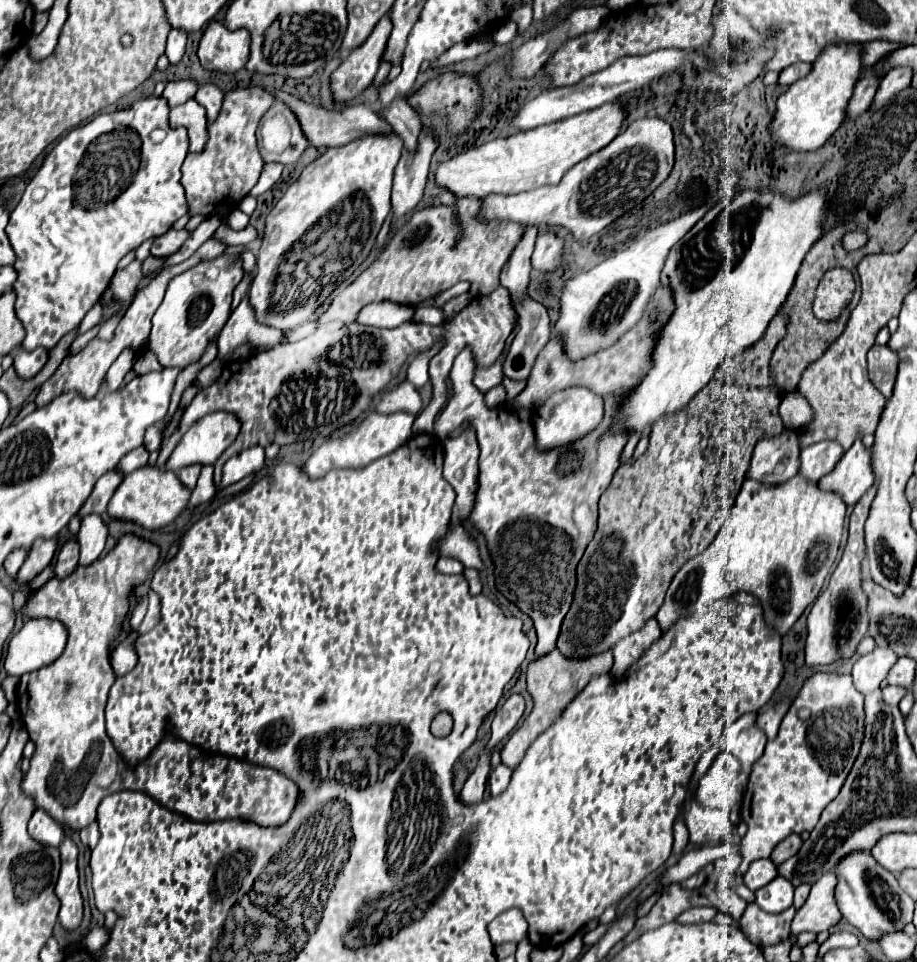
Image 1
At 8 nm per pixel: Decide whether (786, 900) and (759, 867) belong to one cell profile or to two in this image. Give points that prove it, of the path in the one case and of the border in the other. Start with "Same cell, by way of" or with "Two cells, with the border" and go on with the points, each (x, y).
Two cells, with the border (755, 892), (767, 886), (767, 884), (769, 884), (770, 881), (773, 881), (778, 875)

